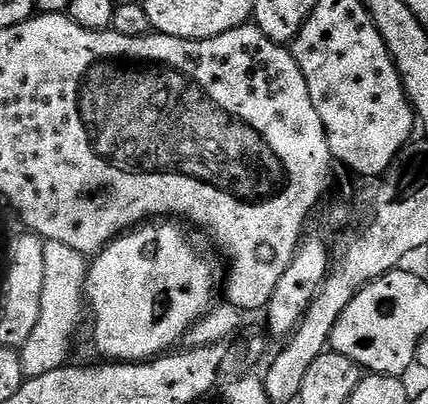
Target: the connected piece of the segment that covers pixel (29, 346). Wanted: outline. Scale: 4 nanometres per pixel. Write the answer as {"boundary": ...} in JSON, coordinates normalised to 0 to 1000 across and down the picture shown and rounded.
{"boundary":[[[105,594],[100,616],[100,725],[91,750],[91,797],[72,834],[44,864],[54,923],[61,938],[100,933],[100,923],[119,923],[119,913],[154,906],[161,876],[171,869],[171,837],[189,809],[189,787],[203,780],[199,735],[199,688],[208,681],[208,651],[201,634],[189,631],[159,606],[138,597]]]}

